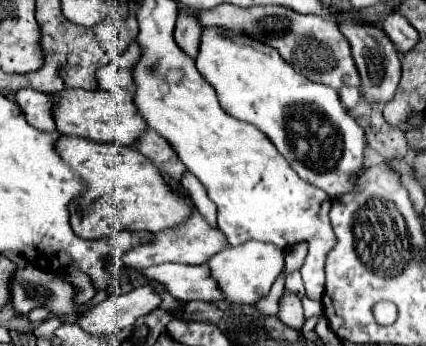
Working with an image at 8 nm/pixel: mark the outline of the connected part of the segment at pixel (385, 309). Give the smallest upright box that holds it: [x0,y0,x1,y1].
[373,301,397,325]

